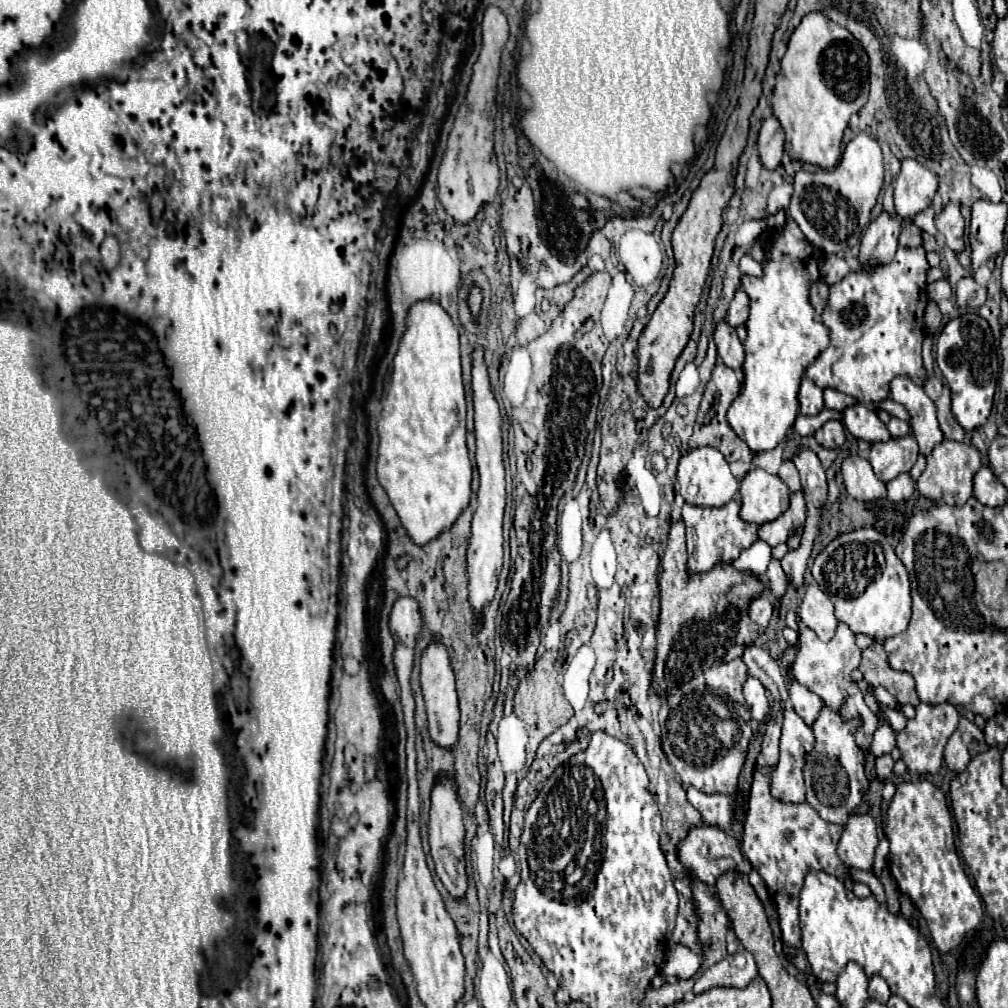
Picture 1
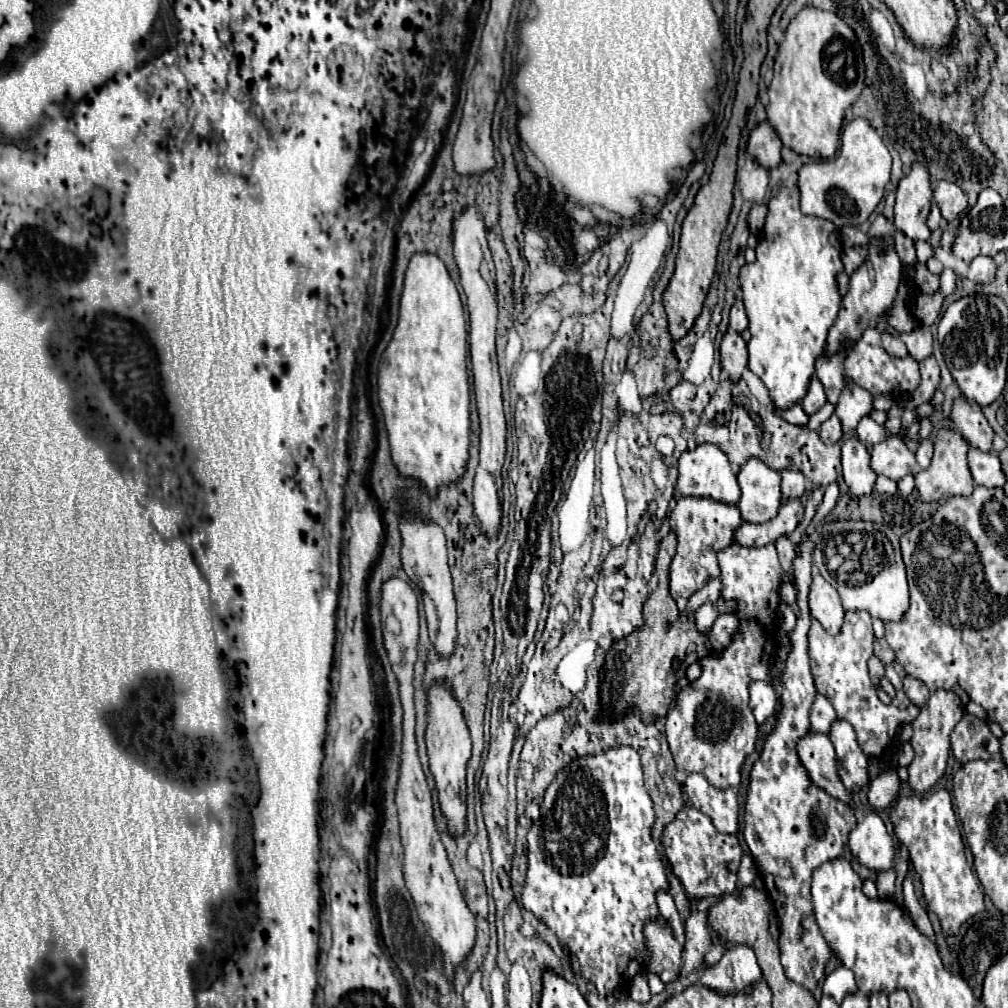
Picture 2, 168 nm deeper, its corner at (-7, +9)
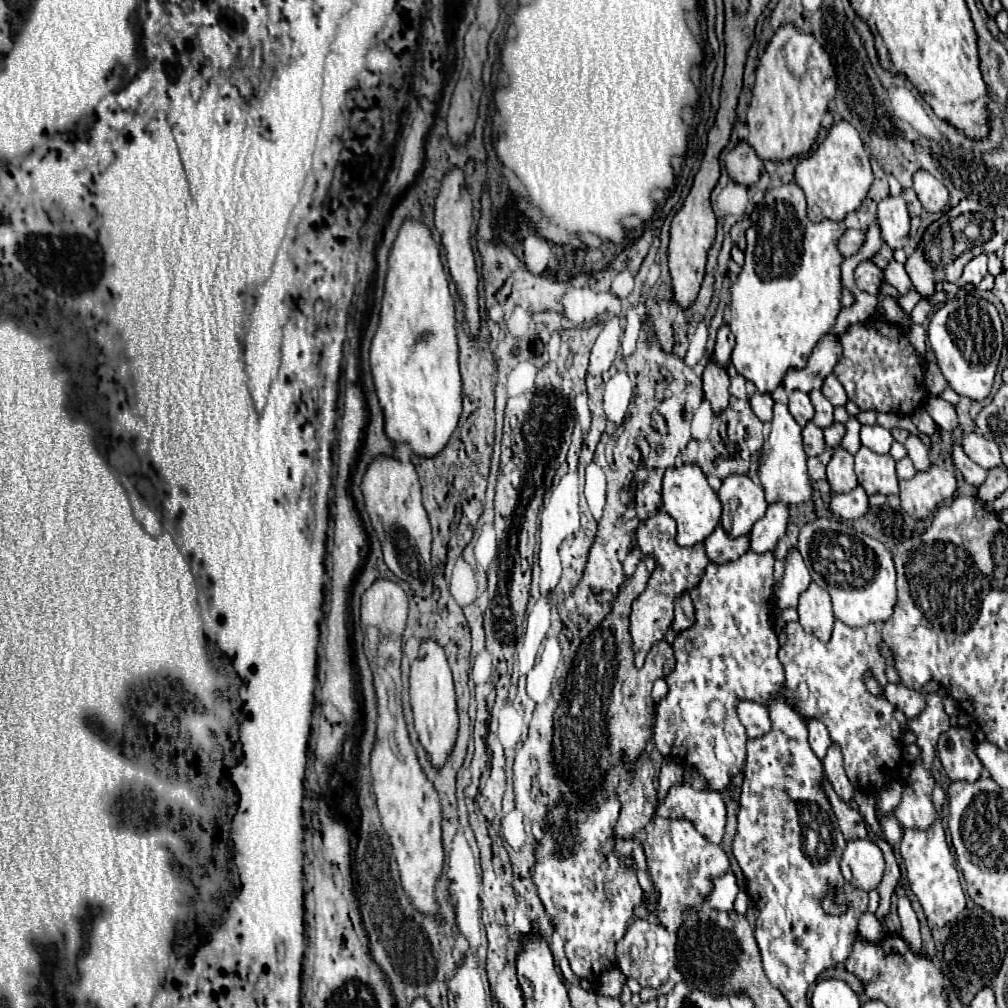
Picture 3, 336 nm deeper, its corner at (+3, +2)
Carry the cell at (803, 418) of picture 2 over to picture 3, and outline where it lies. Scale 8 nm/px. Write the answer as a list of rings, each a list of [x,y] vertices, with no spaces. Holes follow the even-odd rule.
[[[755,392],[749,402],[751,402],[751,408],[753,408],[753,412],[759,416],[761,422],[773,420],[773,398],[771,398],[771,394]]]

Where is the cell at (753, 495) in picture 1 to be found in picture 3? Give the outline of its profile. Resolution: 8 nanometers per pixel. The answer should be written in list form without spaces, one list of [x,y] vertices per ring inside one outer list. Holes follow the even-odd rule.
[[[727,476],[717,490],[721,502],[721,526],[729,538],[747,536],[749,528],[765,514],[763,488],[749,476]]]

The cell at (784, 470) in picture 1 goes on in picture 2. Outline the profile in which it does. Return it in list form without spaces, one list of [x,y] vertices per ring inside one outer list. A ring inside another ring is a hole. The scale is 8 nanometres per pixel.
[[[783,469],[780,475],[783,501],[787,501],[787,497],[803,497],[805,477],[799,469]]]

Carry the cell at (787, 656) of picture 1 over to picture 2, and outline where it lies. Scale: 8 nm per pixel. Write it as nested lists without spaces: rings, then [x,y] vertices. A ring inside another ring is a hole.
[[[809,535],[795,545],[795,561],[793,561],[793,583],[797,589],[797,605],[799,617],[797,627],[789,635],[791,651],[785,661],[783,669],[783,685],[781,685],[781,699],[783,707],[777,717],[777,723],[767,737],[761,757],[755,761],[751,769],[751,783],[747,791],[745,803],[745,841],[755,859],[755,865],[765,881],[765,891],[773,899],[777,917],[781,921],[781,935],[779,935],[779,949],[781,949],[781,963],[785,973],[795,983],[807,987],[809,991],[815,989],[817,981],[823,977],[825,963],[833,955],[827,949],[827,941],[819,933],[815,925],[815,915],[811,909],[811,873],[825,861],[845,857],[855,873],[861,879],[873,879],[875,871],[863,869],[863,865],[851,855],[847,847],[849,831],[855,827],[855,811],[823,793],[823,789],[811,785],[807,773],[803,773],[803,765],[799,765],[799,757],[795,753],[795,745],[799,737],[803,737],[809,727],[809,709],[817,695],[813,685],[813,675],[809,667],[809,643],[807,633],[811,627],[811,613],[807,607],[807,593],[811,585],[811,569],[813,569],[813,549],[815,543]],[[817,819],[817,827],[815,827]],[[817,835],[817,837],[815,837]]]

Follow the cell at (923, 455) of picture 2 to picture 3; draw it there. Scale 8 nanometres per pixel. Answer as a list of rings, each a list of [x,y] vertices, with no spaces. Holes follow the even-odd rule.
[[[909,458],[899,460],[899,462],[897,462],[897,478],[899,478],[899,480],[909,480],[909,478],[913,478],[913,476],[915,476],[915,468],[913,468],[911,460],[909,460]]]

